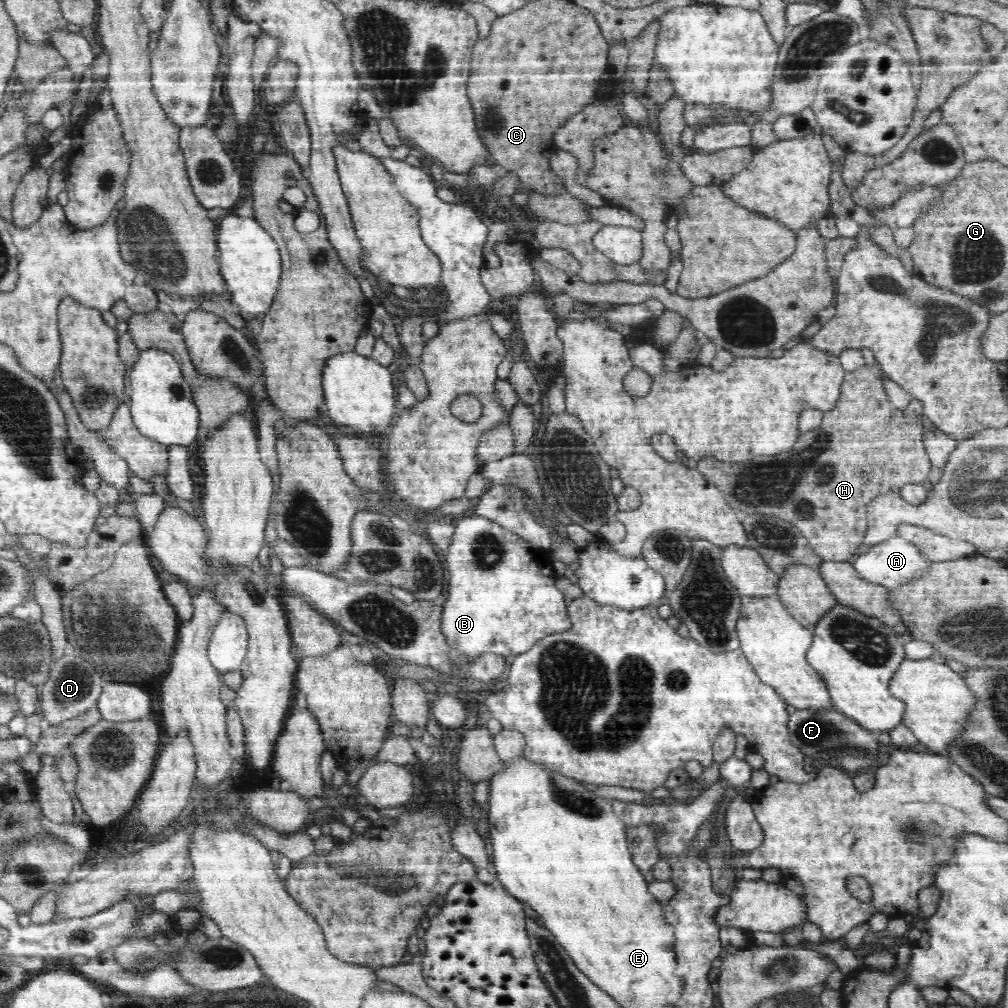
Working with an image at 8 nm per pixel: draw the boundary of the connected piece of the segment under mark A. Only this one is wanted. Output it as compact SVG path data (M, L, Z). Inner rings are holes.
M898 534L881 545L872 546L865 551L861 550L858 557L852 563L852 567L858 571L858 577L866 579L876 585L885 586L887 589L898 588L900 584L910 582L912 578L920 578L926 574L927 567L934 562L930 561L921 550L908 540L903 540Z

